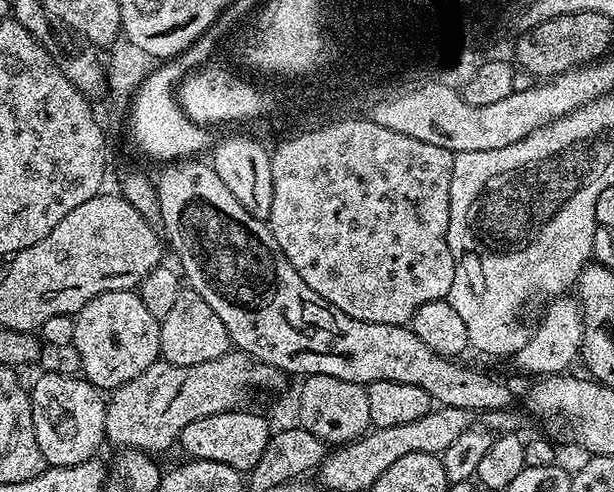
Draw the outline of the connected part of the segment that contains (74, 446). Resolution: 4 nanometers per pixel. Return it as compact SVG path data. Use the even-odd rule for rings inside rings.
M45 372L31 384L29 401L33 407L33 425L35 426L35 442L39 442L39 450L43 450L46 465L51 468L70 468L94 459L98 455L105 439L105 405L106 397L102 389L96 388L90 380L80 375L68 376L65 372Z

